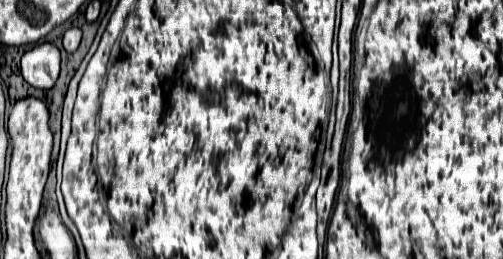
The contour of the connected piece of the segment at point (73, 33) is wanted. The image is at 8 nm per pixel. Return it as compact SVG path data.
M77 26L69 28L69 30L65 32L65 36L63 36L63 48L65 48L65 52L69 52L69 54L71 54L71 52L75 52L75 50L79 48L81 36L83 36L81 28L77 28Z

